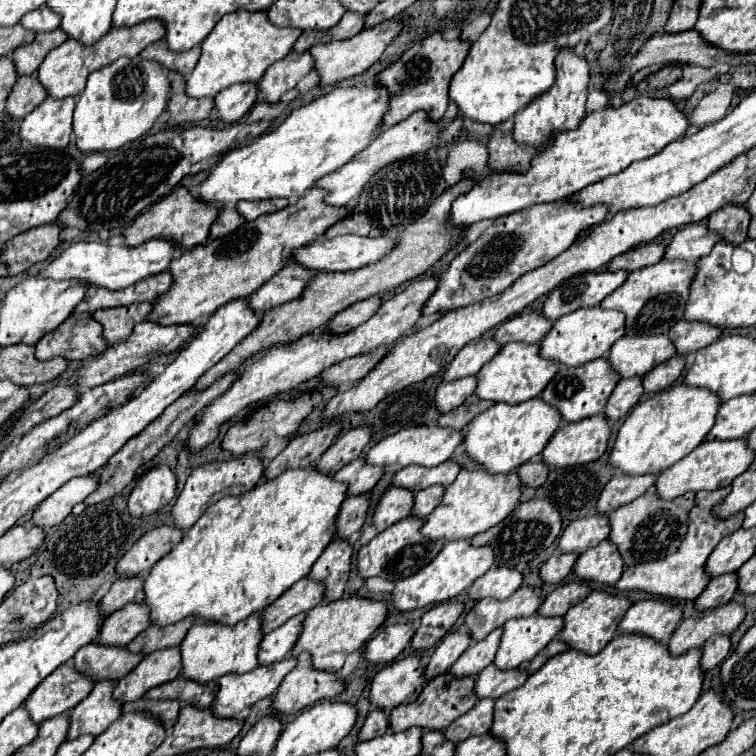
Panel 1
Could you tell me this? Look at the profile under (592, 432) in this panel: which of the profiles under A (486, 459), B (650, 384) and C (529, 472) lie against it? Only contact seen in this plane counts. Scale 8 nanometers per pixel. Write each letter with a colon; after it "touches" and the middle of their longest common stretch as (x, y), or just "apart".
A: touches (549, 439)
B: apart
C: touches (543, 463)

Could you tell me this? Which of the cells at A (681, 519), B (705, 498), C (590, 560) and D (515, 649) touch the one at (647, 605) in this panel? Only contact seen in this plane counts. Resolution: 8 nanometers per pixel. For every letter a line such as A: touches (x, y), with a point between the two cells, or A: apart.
A: apart
B: touches (666, 599)
C: apart
D: apart

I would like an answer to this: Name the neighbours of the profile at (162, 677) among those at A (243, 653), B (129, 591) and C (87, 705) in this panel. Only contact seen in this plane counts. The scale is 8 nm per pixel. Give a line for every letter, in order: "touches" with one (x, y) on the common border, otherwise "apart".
A: touches (180, 660)
B: apart
C: touches (112, 694)

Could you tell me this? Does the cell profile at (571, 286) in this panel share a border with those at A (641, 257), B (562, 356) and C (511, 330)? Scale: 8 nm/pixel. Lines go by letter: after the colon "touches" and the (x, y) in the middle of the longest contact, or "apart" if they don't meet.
A: touches (616, 270)
B: touches (575, 311)
C: touches (545, 317)

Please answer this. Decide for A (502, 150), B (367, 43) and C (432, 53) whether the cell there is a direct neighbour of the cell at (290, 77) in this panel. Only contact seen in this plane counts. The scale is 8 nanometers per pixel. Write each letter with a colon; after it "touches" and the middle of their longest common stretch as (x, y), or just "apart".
A: apart
B: touches (311, 59)
C: apart

